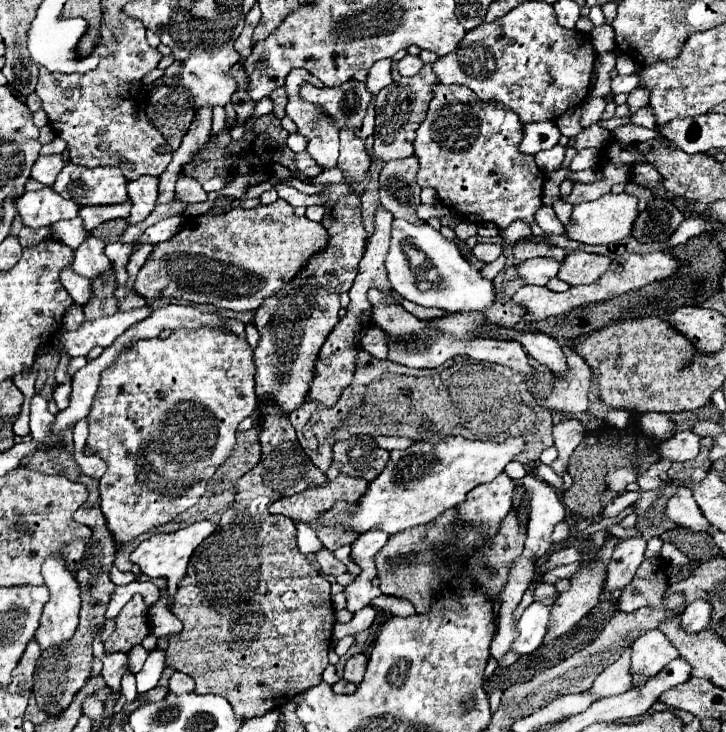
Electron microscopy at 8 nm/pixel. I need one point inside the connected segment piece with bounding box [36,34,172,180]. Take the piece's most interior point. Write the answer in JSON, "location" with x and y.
{"location":[100,114]}

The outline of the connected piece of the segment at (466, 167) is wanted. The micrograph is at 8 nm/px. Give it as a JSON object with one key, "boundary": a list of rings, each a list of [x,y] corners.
{"boundary":[[[434,84],[434,98],[430,100],[430,108],[426,112],[426,120],[416,130],[414,140],[414,156],[420,160],[418,170],[418,184],[432,186],[438,192],[438,200],[468,216],[468,220],[476,224],[492,222],[500,230],[506,230],[514,220],[520,220],[528,226],[536,222],[536,212],[542,208],[542,186],[544,186],[544,174],[534,162],[532,154],[522,154],[518,150],[520,140],[524,138],[524,126],[520,124],[520,118],[496,102],[486,102],[476,98],[476,94],[458,84]]]}

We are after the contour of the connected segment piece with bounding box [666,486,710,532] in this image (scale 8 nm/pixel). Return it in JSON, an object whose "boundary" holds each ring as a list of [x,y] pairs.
{"boundary":[[[678,486],[676,492],[672,494],[672,498],[668,500],[666,504],[668,508],[668,518],[674,520],[676,524],[680,526],[686,526],[686,528],[692,528],[696,532],[700,530],[708,530],[708,520],[704,518],[704,514],[700,512],[698,504],[694,502],[694,496],[692,496],[692,490],[684,488],[684,486]]]}

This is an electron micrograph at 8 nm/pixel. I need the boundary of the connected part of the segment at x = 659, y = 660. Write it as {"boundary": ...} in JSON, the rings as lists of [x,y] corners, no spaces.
{"boundary":[[[660,630],[646,632],[630,648],[632,648],[630,672],[642,676],[656,676],[670,660],[680,656],[678,650],[670,644],[670,640],[666,640],[666,636]]]}

